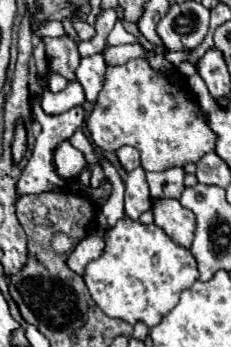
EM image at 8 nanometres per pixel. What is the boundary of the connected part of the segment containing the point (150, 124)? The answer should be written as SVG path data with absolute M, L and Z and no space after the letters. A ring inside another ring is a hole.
M143 58L107 68L105 86L87 118L87 128L101 150L119 150L121 146L137 148L145 170L185 166L187 162L197 162L203 154L215 150L213 130L209 128L197 100L183 84L183 78L173 74L163 76Z

